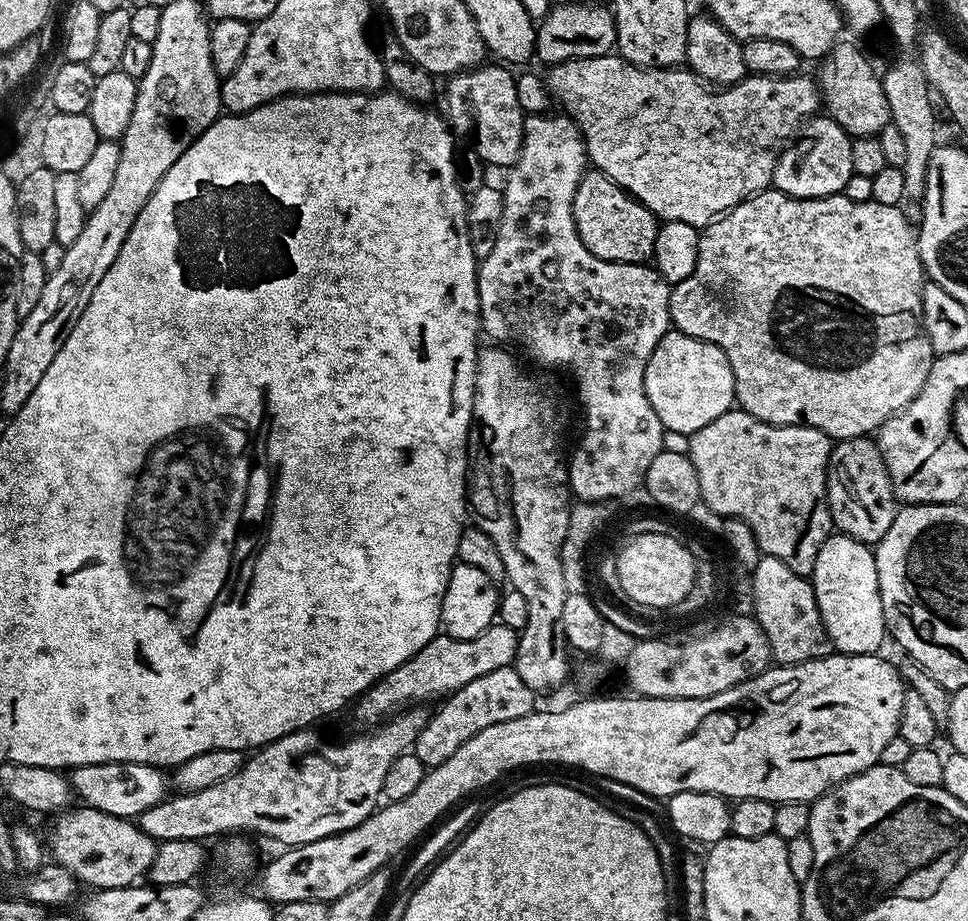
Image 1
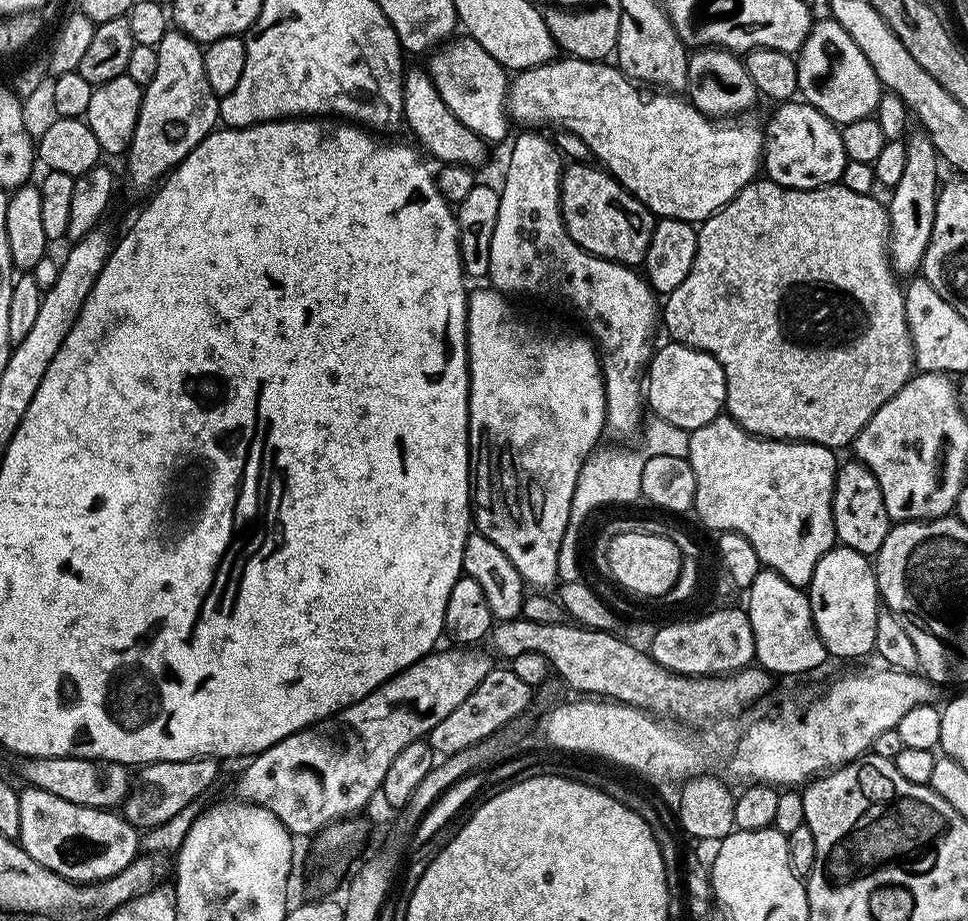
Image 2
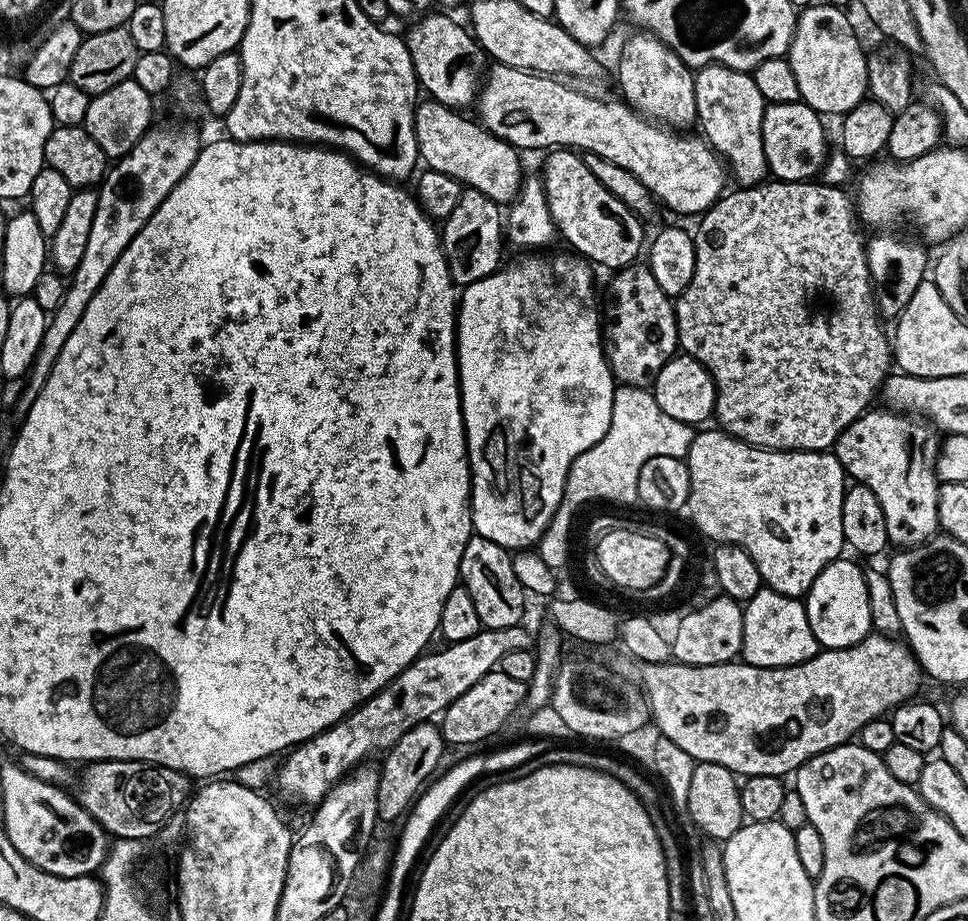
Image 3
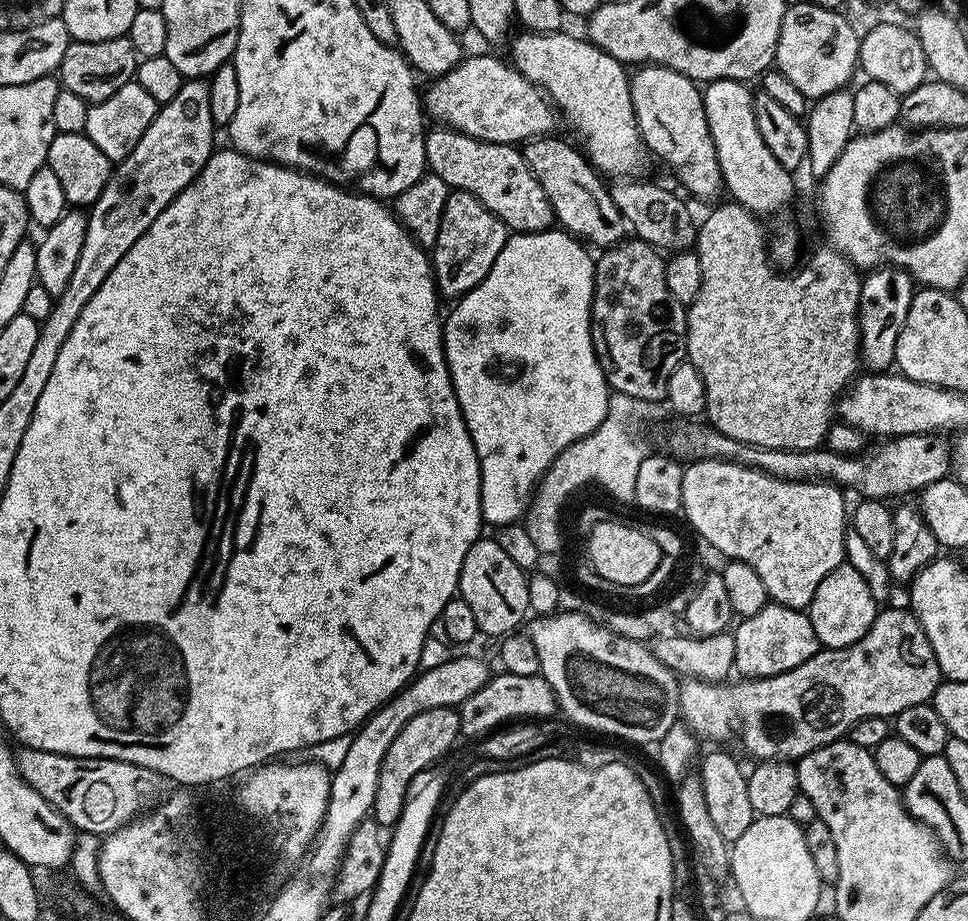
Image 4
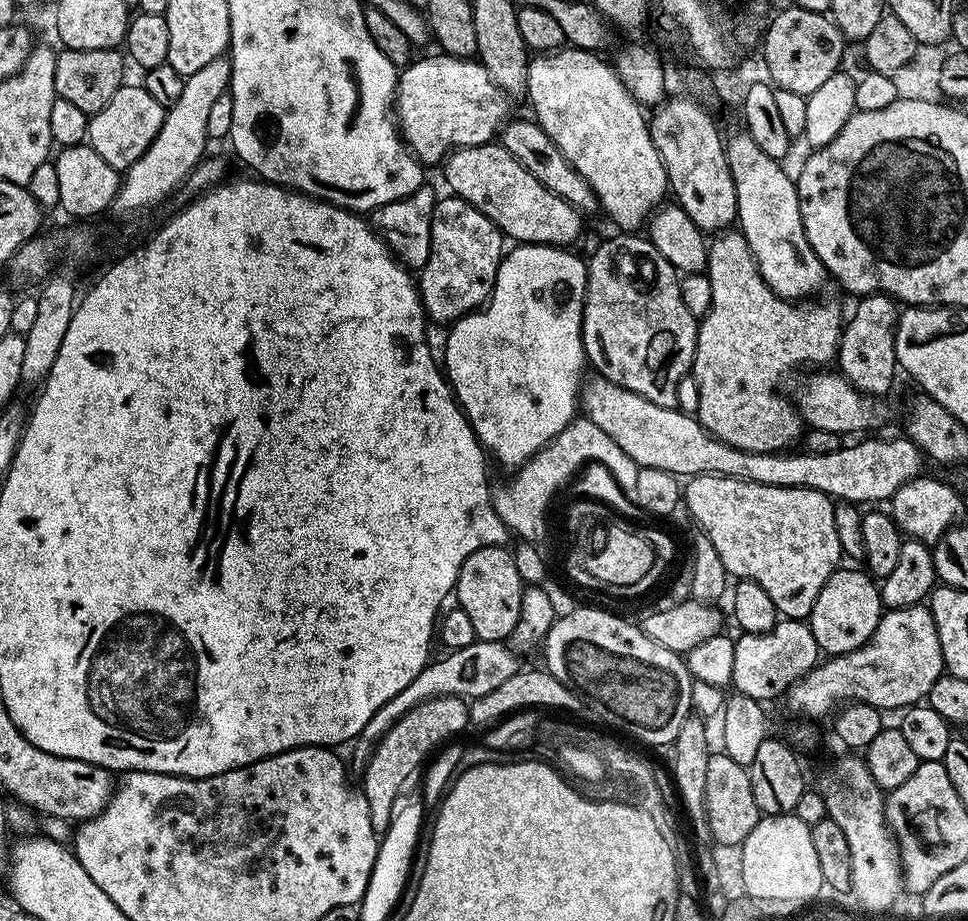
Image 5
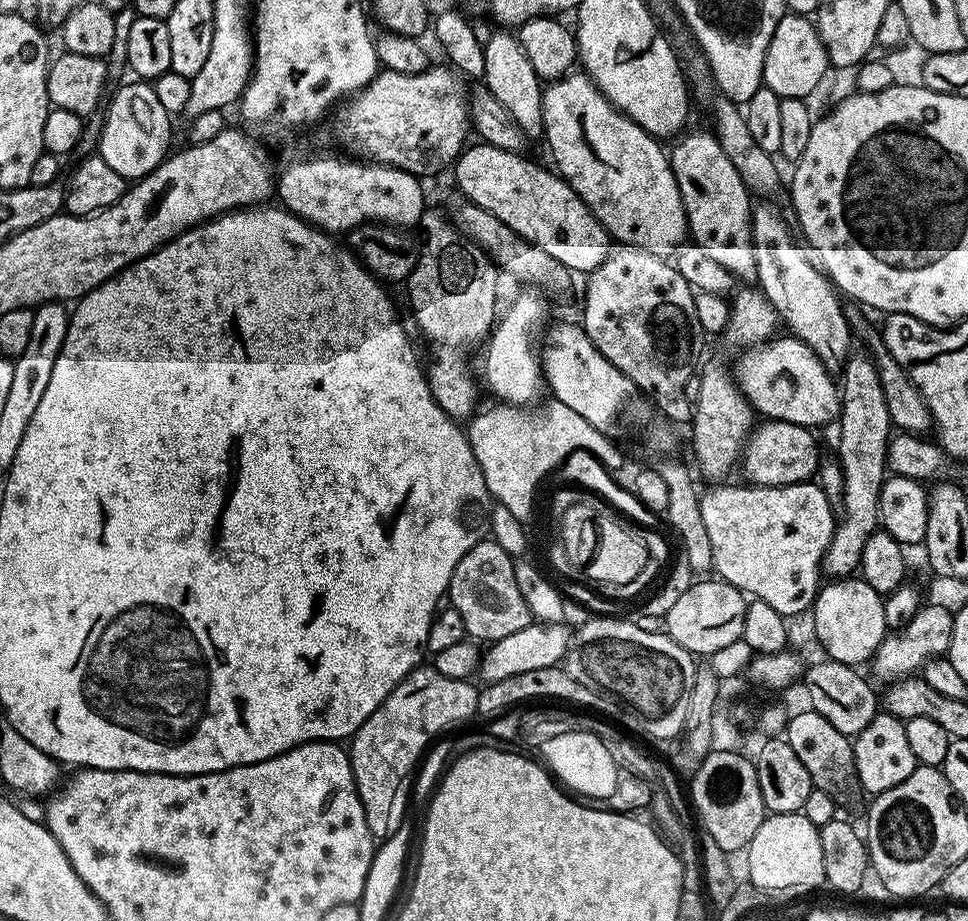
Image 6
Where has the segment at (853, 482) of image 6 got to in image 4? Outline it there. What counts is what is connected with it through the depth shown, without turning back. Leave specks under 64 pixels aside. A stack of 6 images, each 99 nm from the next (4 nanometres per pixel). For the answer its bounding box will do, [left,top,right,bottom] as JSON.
[858,268,913,373]

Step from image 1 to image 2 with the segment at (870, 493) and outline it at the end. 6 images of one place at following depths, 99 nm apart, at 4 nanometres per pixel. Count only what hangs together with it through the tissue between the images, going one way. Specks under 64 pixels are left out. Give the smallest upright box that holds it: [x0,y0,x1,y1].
[832,458,890,558]

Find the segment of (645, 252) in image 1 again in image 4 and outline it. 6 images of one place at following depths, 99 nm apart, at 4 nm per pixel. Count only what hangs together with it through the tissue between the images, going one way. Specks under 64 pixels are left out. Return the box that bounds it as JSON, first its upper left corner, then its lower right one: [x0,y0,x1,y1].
[522,134,626,250]

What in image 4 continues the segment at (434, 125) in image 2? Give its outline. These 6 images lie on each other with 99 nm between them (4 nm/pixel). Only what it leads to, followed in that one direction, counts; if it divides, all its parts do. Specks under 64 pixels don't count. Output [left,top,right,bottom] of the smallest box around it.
[425,126,554,232]

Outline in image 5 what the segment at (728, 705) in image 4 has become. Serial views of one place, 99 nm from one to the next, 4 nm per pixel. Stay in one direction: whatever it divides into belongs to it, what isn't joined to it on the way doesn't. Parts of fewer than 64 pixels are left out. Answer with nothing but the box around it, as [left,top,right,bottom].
[786,603,945,722]

